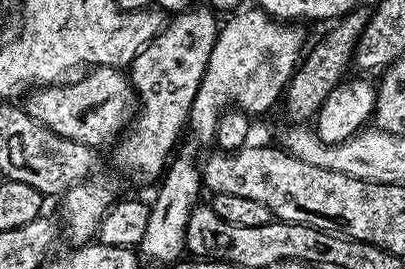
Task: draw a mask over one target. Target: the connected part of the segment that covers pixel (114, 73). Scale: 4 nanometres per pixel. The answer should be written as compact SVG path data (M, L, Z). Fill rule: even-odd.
M95 66L86 69L78 82L66 81L64 84L39 86L24 95L23 109L39 124L51 128L59 136L67 136L67 140L75 140L84 146L101 148L104 142L112 143L128 127L135 117L135 95L133 84L118 67Z

